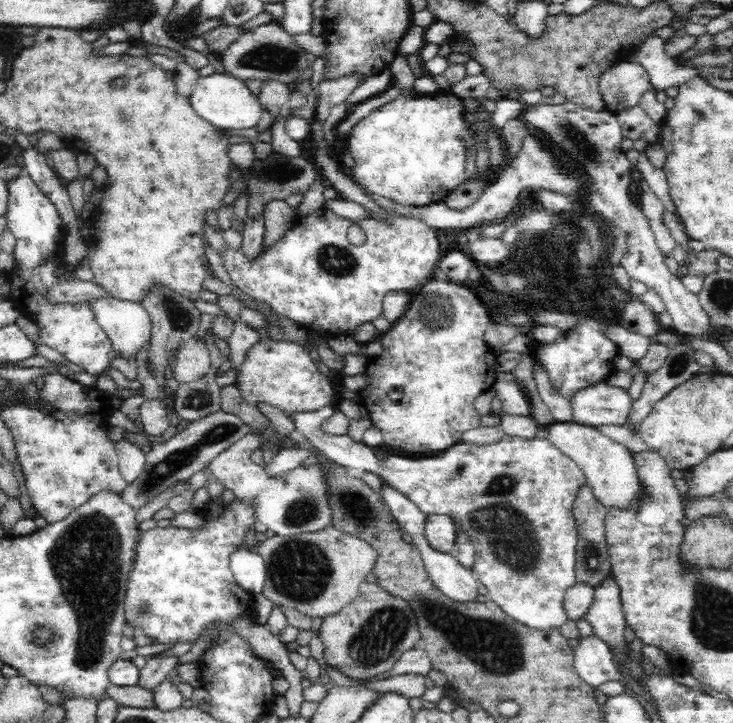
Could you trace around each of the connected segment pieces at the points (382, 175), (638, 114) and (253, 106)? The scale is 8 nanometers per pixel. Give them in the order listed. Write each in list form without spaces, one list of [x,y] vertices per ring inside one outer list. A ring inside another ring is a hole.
[[[454,91],[435,92],[408,99],[398,96],[375,108],[368,116],[359,120],[347,135],[348,151],[356,162],[353,169],[347,172],[355,176],[370,192],[406,206],[442,203],[466,179],[464,146],[475,145],[472,131],[468,129],[462,112],[465,112],[465,106]]]
[[[640,106],[626,108],[616,114],[623,130],[623,137],[644,140],[650,145],[659,145],[662,140],[661,124],[656,123]]]
[[[222,73],[199,77],[189,101],[200,118],[224,131],[252,128],[261,119],[263,112],[257,95],[253,94],[242,80]]]

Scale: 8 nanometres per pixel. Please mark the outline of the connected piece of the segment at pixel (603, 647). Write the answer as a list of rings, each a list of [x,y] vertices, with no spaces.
[[[580,636],[578,640],[573,648],[573,661],[584,682],[595,688],[608,681],[625,684],[625,677],[612,661],[612,651],[606,643],[596,636]]]

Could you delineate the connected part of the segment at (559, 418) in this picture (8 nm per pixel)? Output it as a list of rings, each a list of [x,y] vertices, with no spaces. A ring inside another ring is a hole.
[[[534,363],[532,368],[532,379],[536,384],[537,394],[542,398],[542,403],[548,407],[555,423],[573,422],[573,411],[568,399],[564,399],[554,387],[550,386],[551,381],[548,374]]]

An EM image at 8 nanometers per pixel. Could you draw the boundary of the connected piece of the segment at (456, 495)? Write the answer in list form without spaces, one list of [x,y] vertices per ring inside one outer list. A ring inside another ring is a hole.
[[[330,405],[315,410],[314,413],[288,413],[288,416],[295,427],[295,435],[303,436],[308,440],[308,446],[317,448],[318,452],[325,456],[328,460],[344,466],[348,471],[361,474],[363,472],[374,472],[381,480],[385,480],[396,491],[406,495],[408,499],[425,514],[448,515],[456,524],[459,530],[464,531],[473,542],[474,545],[474,564],[471,571],[477,577],[479,583],[484,584],[488,589],[489,600],[496,603],[508,616],[514,620],[521,622],[523,625],[533,628],[533,630],[558,630],[563,624],[568,622],[569,618],[564,610],[565,592],[576,583],[576,545],[578,542],[578,525],[576,524],[573,505],[578,495],[578,490],[586,484],[586,477],[580,471],[578,465],[568,458],[559,448],[556,448],[548,439],[533,437],[532,439],[522,439],[519,437],[505,435],[502,439],[494,444],[477,445],[472,443],[458,442],[450,448],[438,453],[434,458],[424,458],[424,460],[410,460],[407,456],[390,456],[386,461],[381,461],[376,457],[372,447],[366,446],[363,442],[356,443],[347,435],[337,436],[330,435],[322,430],[322,424],[332,416],[335,410],[330,410]]]

